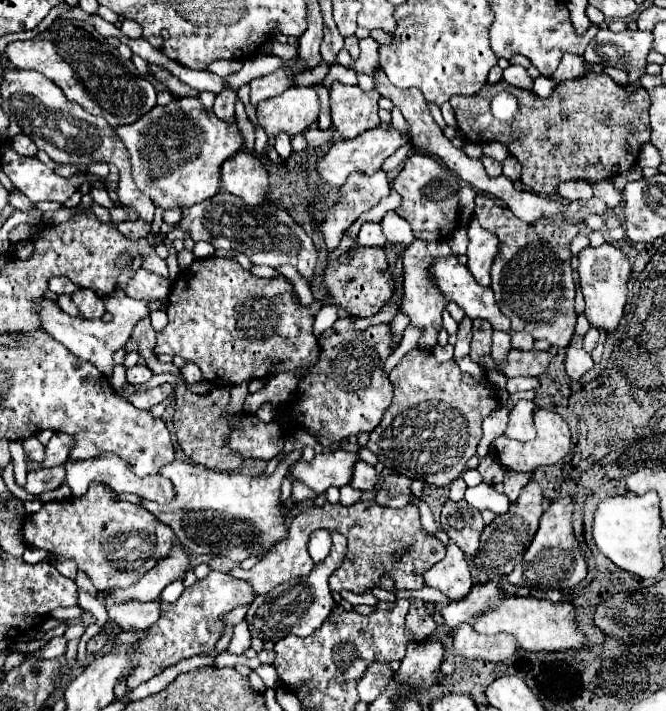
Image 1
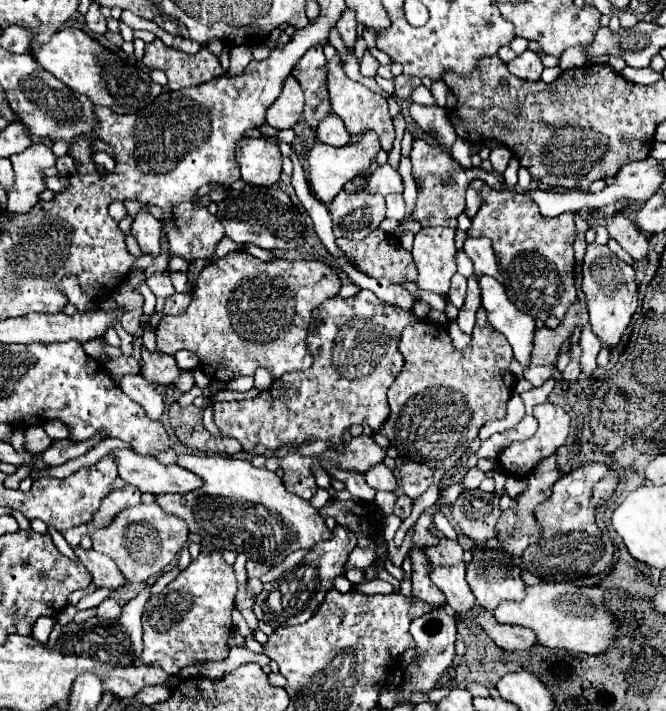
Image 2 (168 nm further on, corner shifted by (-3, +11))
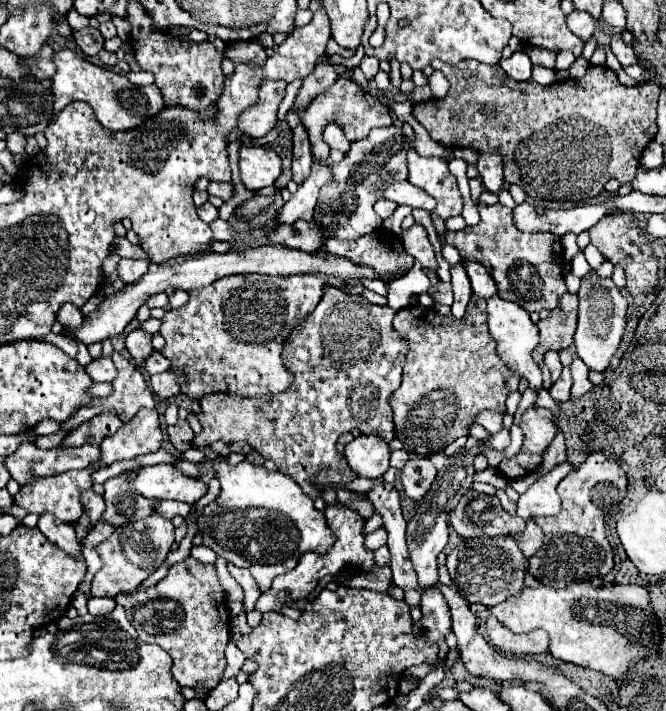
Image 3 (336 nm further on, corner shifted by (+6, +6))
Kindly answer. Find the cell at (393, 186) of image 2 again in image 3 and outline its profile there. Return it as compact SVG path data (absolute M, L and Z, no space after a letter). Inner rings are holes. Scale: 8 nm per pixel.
M395 181L395 185L389 185L383 193L385 199L395 201L399 205L409 205L409 207L421 207L425 211L431 211L435 207L435 199L423 193L423 189L413 187L409 181Z

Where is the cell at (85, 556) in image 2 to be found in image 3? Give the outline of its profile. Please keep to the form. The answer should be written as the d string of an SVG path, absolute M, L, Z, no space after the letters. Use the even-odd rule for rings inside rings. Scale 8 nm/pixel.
M45 513L45 515L39 517L39 529L41 529L41 533L43 533L53 545L57 545L59 549L67 551L67 555L71 555L73 559L85 561L85 557L83 557L83 553L81 553L81 545L79 545L77 537L75 537L73 525L59 523L59 521L55 521L53 515Z

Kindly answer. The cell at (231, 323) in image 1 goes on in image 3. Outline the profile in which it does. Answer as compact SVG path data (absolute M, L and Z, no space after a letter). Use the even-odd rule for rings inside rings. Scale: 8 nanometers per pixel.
M315 273L275 277L275 281L269 281L269 277L263 275L231 275L207 287L189 291L189 303L167 311L159 329L165 339L161 353L173 361L175 369L183 369L187 373L187 383L181 385L181 393L191 399L201 399L207 393L237 393L241 397L255 397L285 391L291 385L291 371L285 369L281 359L283 343L293 327L297 327L297 323L315 309L323 293L325 281Z

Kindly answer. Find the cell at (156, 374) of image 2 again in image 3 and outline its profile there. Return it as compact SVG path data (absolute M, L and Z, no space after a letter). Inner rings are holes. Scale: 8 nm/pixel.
M135 329L135 331L131 331L131 333L125 337L125 345L127 345L127 351L131 353L133 361L137 363L137 367L143 369L145 359L153 353L151 333L145 333L145 331L141 331L141 329Z

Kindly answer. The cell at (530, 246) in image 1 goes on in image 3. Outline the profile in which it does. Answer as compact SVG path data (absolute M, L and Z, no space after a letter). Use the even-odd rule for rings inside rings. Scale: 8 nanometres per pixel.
M499 203L489 207L481 205L479 213L481 221L475 227L465 227L463 231L447 231L447 243L459 249L463 259L479 261L489 267L501 299L513 301L529 313L555 309L559 297L567 291L563 281L565 259L561 257L561 237L555 233L525 233L517 229L513 223L513 211Z

